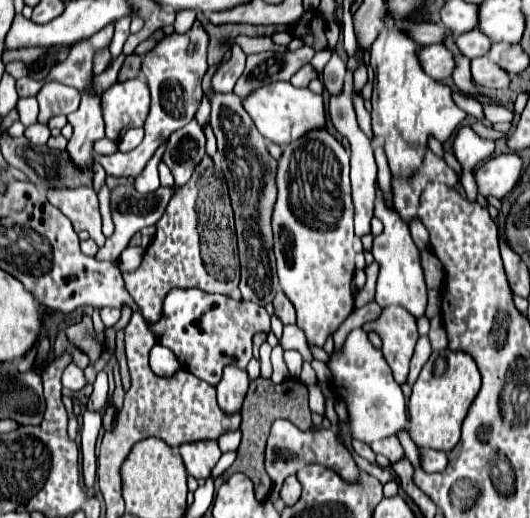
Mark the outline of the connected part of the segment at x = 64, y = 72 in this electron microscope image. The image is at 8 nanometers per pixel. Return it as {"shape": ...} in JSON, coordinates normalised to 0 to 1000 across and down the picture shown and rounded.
{"shape":[[[204,46],[196,50],[189,62],[181,62],[174,73],[158,77],[158,81],[147,81],[128,112],[121,120],[113,120],[94,143],[87,154],[109,154],[117,162],[128,162],[128,166],[140,166],[147,174],[162,174],[170,170],[170,158],[174,158],[174,112],[177,112],[177,100],[185,100],[192,89],[204,89],[208,77],[215,66],[215,46]]]}

